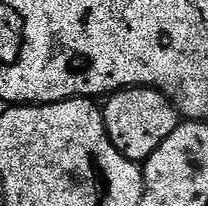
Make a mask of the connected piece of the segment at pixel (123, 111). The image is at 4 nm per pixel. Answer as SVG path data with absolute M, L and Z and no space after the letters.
M127 87L116 91L102 104L101 110L109 141L113 141L124 157L138 164L146 161L181 122L181 116L171 101L151 87Z

